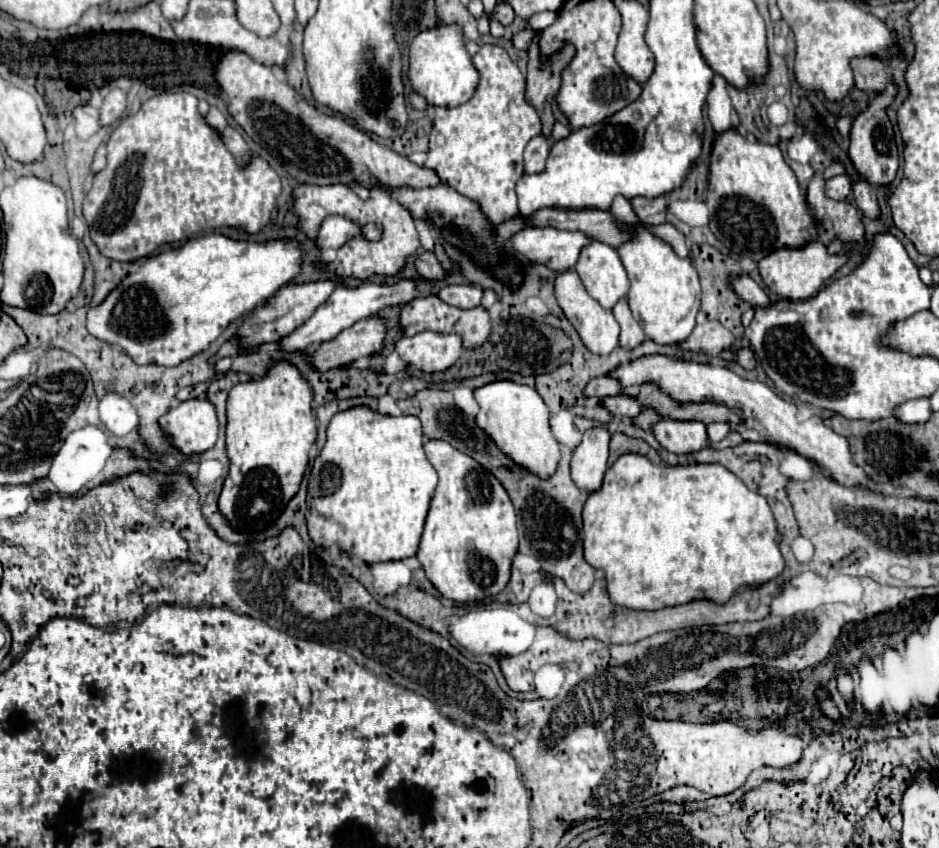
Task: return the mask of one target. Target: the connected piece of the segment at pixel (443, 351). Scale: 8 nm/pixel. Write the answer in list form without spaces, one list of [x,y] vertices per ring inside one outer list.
[[[421,332],[415,336],[403,336],[395,342],[395,352],[409,366],[421,372],[443,372],[453,366],[463,354],[461,336]]]

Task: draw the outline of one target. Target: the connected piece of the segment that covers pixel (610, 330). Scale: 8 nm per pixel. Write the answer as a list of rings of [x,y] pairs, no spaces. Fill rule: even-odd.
[[[561,272],[557,276],[555,296],[557,296],[557,302],[559,302],[561,310],[565,312],[567,320],[575,326],[575,330],[583,338],[583,344],[587,346],[587,350],[591,350],[593,354],[603,354],[605,356],[619,346],[619,324],[613,318],[613,312],[607,312],[603,306],[599,306],[599,302],[595,302],[587,294],[581,278],[575,272]]]

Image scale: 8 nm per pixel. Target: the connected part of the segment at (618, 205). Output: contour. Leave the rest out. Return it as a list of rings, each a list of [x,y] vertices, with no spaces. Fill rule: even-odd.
[[[617,196],[617,198],[613,200],[611,214],[613,214],[617,220],[621,220],[623,224],[637,224],[637,222],[639,222],[637,214],[633,212],[631,202],[629,202],[627,198],[623,198],[623,196]]]

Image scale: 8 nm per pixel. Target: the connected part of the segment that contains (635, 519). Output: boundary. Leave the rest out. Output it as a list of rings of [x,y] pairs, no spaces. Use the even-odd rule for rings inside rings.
[[[623,454],[617,458],[617,462],[607,470],[603,486],[599,492],[589,494],[585,508],[583,508],[583,548],[585,548],[585,560],[593,568],[601,568],[605,572],[607,580],[607,592],[611,602],[617,606],[627,606],[631,610],[661,610],[667,606],[679,606],[693,600],[709,600],[715,604],[725,604],[735,592],[741,588],[759,588],[765,582],[777,578],[783,568],[785,560],[779,550],[777,542],[777,524],[771,514],[771,508],[767,506],[767,500],[753,490],[749,490],[735,474],[731,474],[721,464],[685,464],[685,466],[667,466],[667,464],[651,464],[645,456],[639,454]]]

